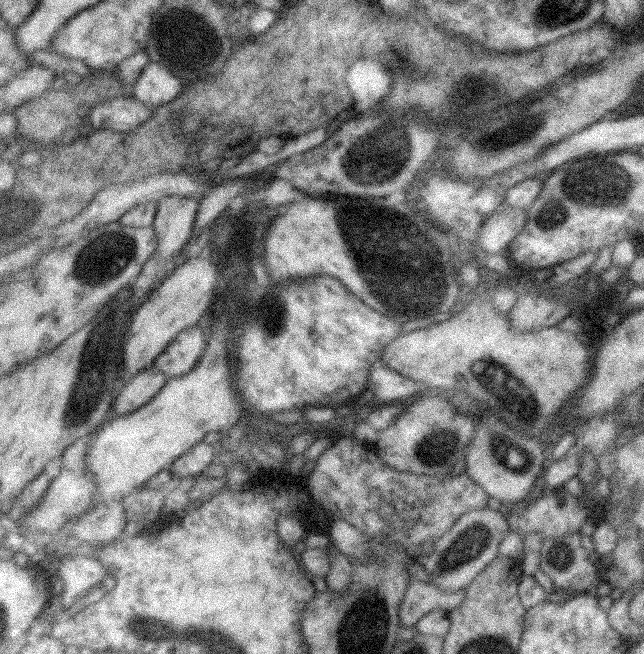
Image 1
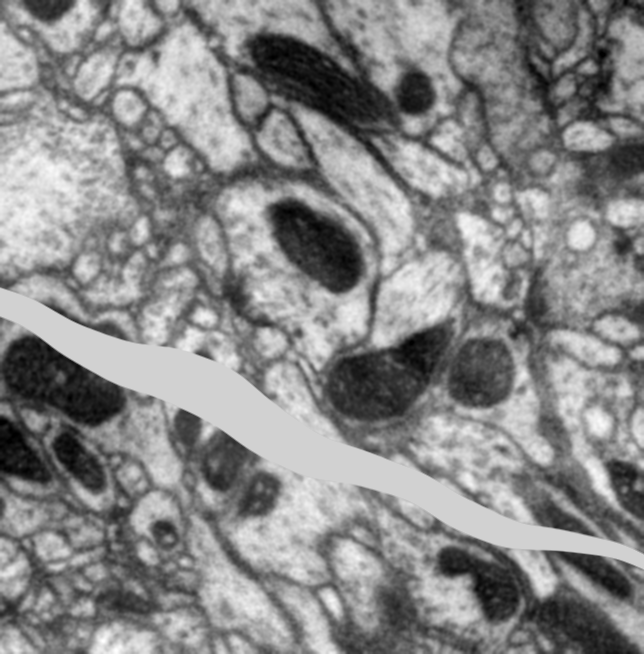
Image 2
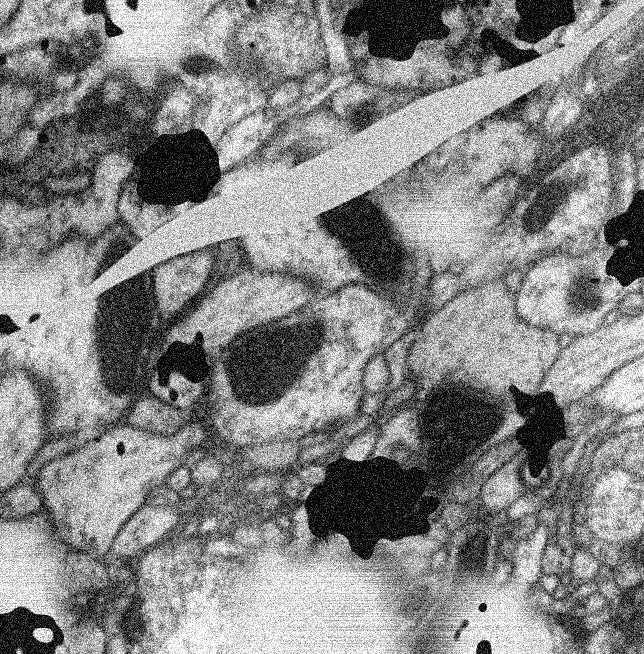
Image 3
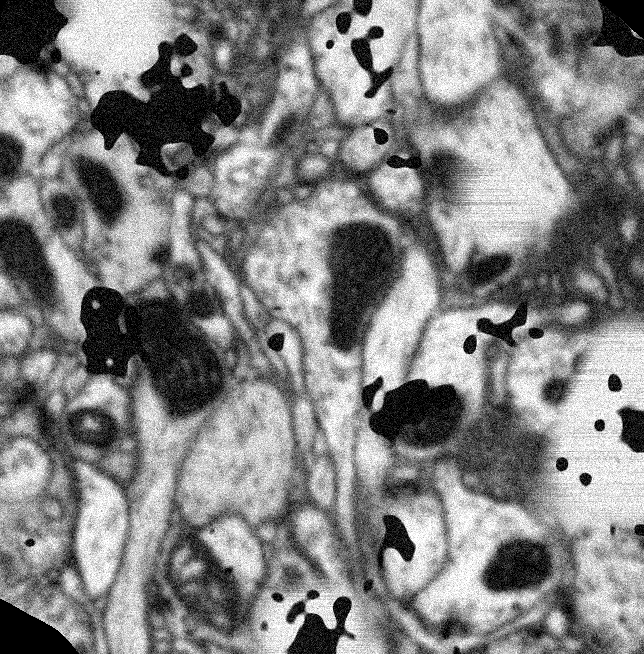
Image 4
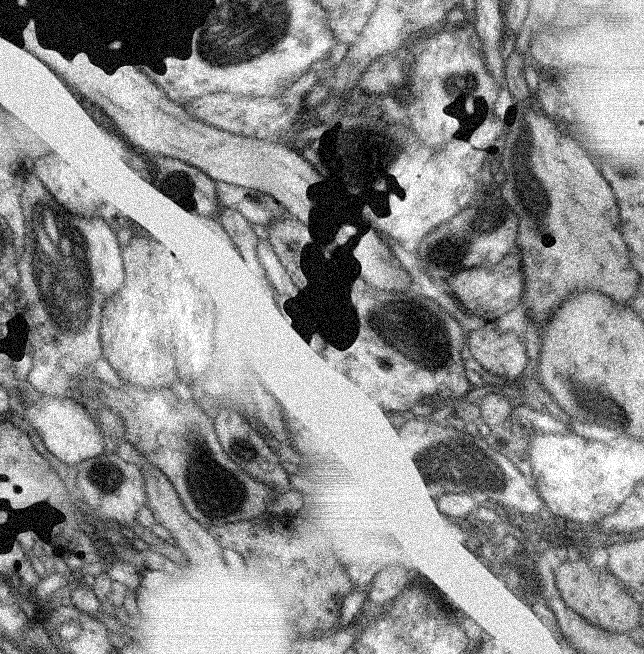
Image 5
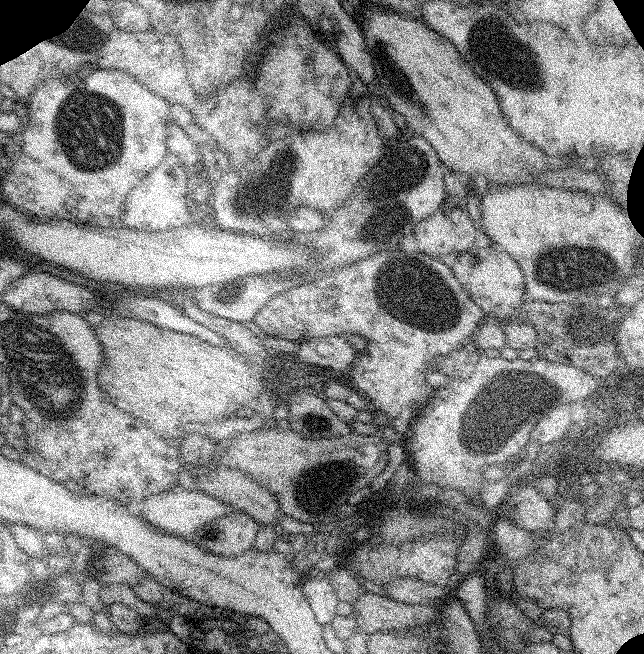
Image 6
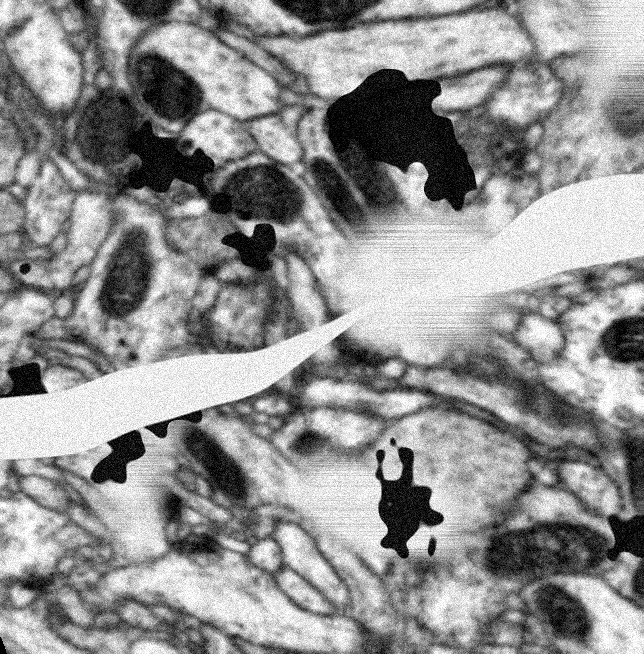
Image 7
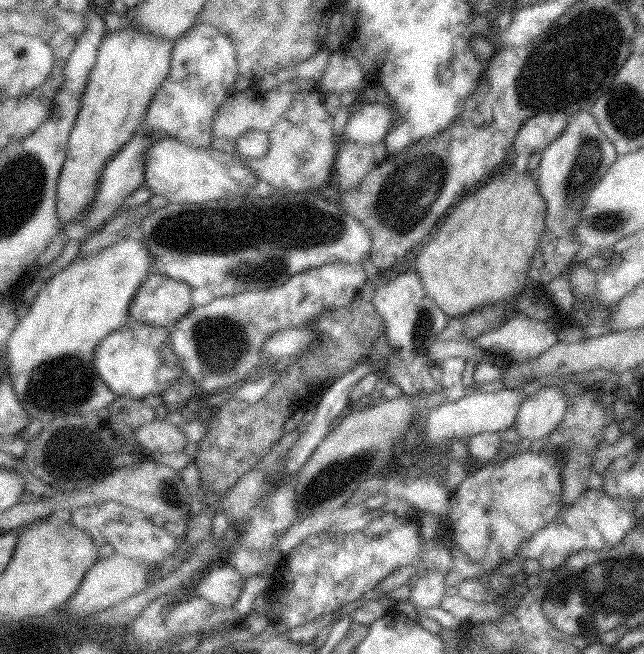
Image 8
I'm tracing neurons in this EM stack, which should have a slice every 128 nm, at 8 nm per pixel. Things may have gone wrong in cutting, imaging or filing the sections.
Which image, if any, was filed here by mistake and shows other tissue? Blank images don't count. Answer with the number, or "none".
none

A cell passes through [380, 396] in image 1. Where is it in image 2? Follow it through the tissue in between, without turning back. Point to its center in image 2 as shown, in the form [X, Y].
[268, 343]

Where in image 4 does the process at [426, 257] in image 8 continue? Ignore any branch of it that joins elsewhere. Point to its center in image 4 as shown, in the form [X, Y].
[245, 453]

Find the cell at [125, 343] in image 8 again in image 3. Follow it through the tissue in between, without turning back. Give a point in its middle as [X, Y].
[181, 384]

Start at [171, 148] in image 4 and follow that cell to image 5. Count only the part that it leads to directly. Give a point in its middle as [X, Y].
[385, 586]

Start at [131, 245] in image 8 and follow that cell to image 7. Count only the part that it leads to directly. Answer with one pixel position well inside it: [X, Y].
[177, 73]

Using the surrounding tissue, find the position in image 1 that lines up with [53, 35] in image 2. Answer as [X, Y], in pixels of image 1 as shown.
[11, 610]

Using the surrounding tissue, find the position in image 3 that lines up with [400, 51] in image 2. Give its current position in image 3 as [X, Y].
[54, 255]

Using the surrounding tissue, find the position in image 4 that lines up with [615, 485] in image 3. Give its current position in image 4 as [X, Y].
[29, 486]

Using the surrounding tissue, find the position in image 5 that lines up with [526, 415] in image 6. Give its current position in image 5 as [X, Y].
[457, 482]

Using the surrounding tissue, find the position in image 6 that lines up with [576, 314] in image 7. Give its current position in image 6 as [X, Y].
[156, 132]

